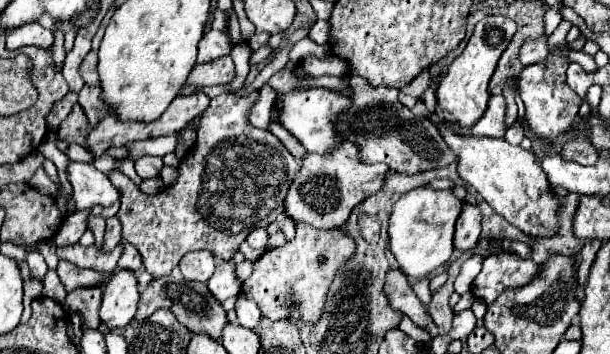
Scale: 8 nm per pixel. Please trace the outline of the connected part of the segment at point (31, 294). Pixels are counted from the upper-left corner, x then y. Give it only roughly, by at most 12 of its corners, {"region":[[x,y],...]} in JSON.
{"region":[[39,280],[25,282],[25,310],[21,322],[31,318],[31,302],[42,296]]}

